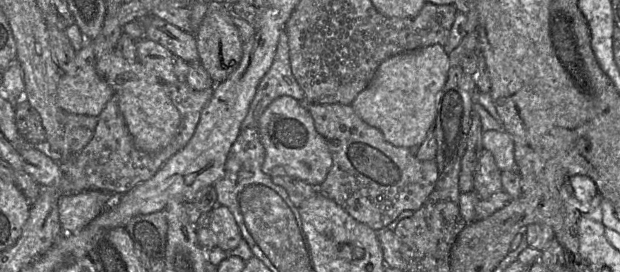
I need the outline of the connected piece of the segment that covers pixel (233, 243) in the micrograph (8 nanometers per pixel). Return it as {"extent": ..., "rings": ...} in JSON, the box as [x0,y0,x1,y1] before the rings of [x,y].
{"extent":[209,204,242,252],"rings":[[[220,204],[211,210],[209,229],[213,232],[216,246],[225,252],[235,249],[242,239],[232,213],[226,206]]]}

